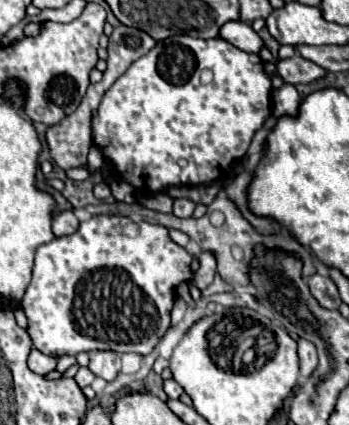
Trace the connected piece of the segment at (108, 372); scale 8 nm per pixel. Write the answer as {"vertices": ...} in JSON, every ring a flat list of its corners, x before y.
{"vertices":[[93,351,89,369,97,375,103,377,105,381,113,381,117,373,121,371,121,355,113,351]]}

